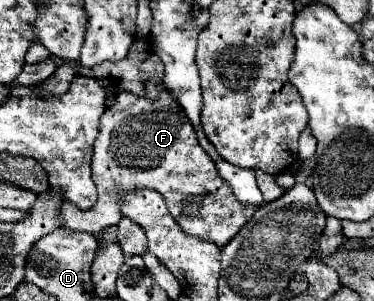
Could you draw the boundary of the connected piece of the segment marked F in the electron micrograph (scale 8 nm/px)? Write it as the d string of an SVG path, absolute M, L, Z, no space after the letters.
M162 89L158 99L154 101L148 99L146 95L134 95L128 91L122 91L116 95L114 103L104 111L100 119L100 135L94 143L94 157L92 157L92 179L98 187L96 205L90 211L78 211L78 207L62 203L60 205L62 227L74 229L74 231L88 231L96 235L100 229L108 225L116 225L122 219L120 205L126 193L132 193L134 189L154 189L164 197L174 221L178 221L184 233L190 233L202 241L210 241L218 247L224 247L256 211L256 207L244 205L234 197L226 181L218 175L212 159L200 147L186 113L170 97L166 89Z

